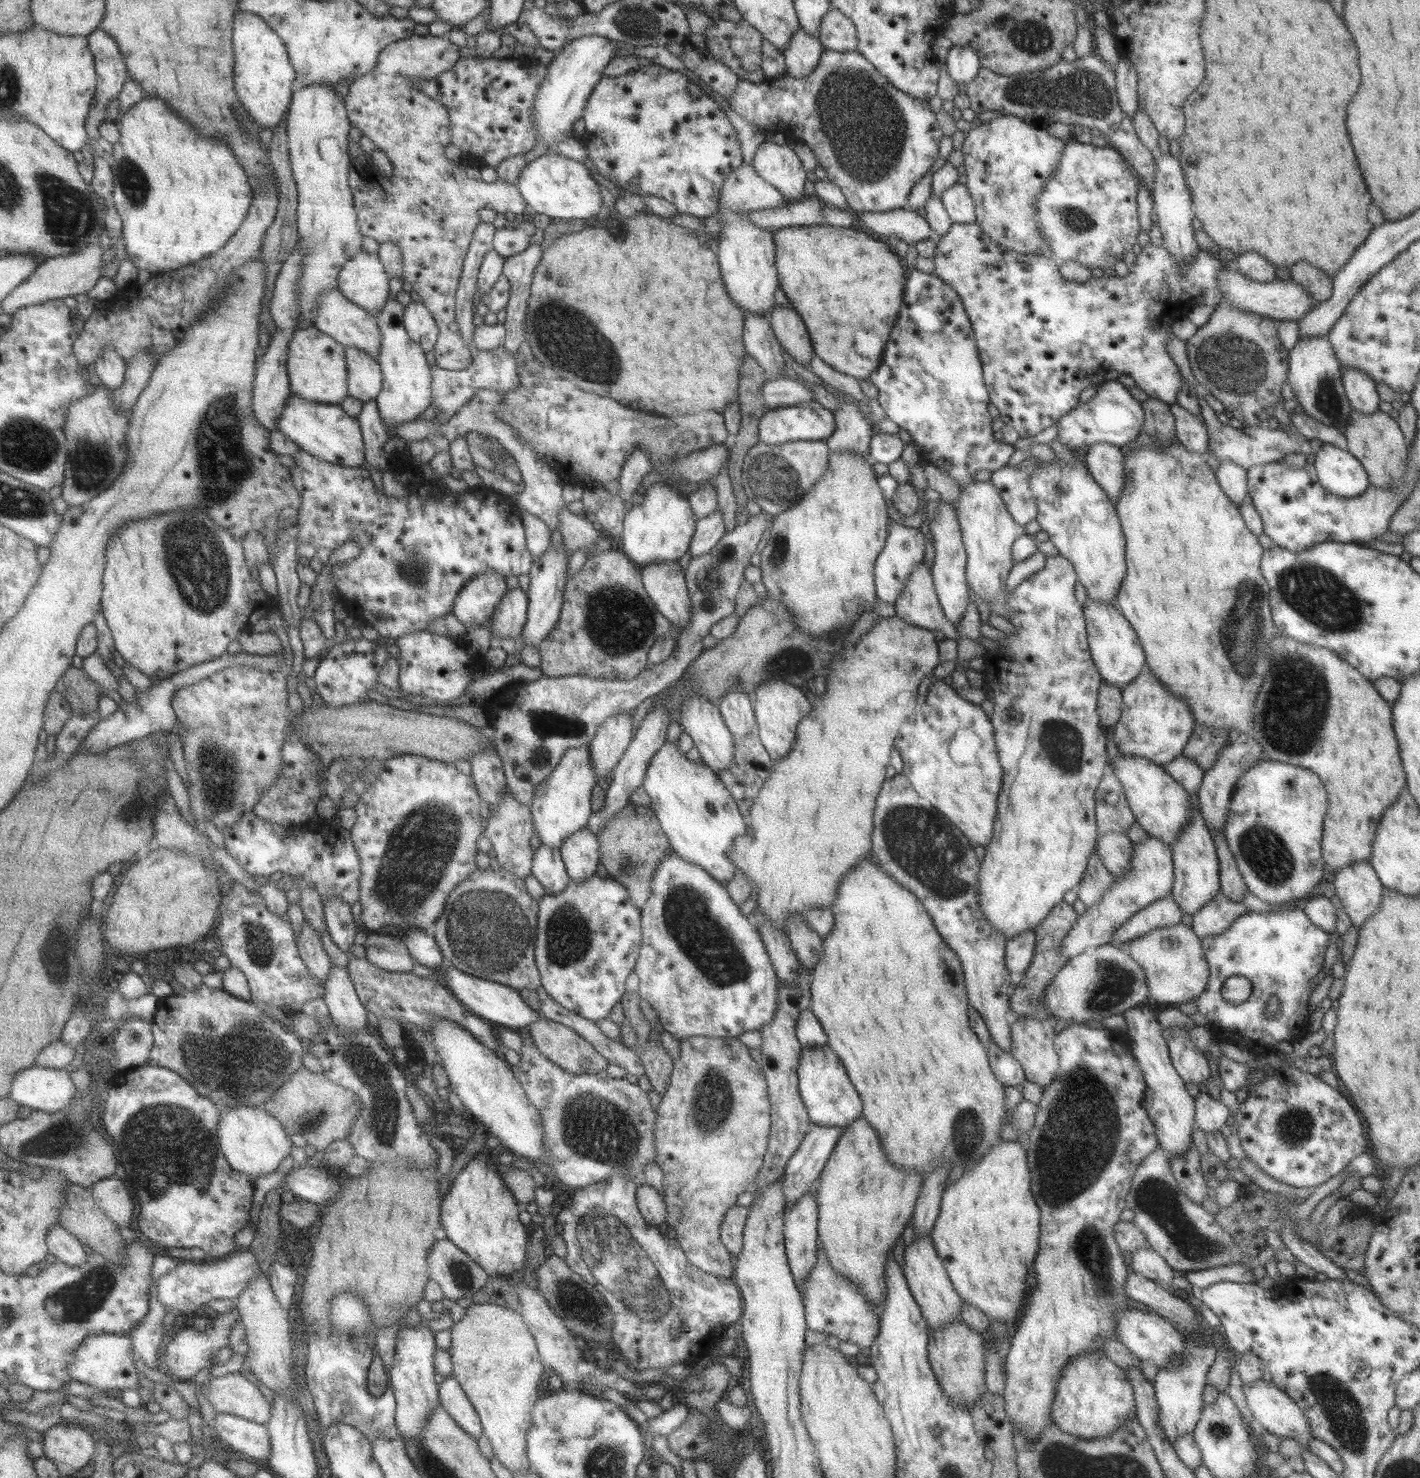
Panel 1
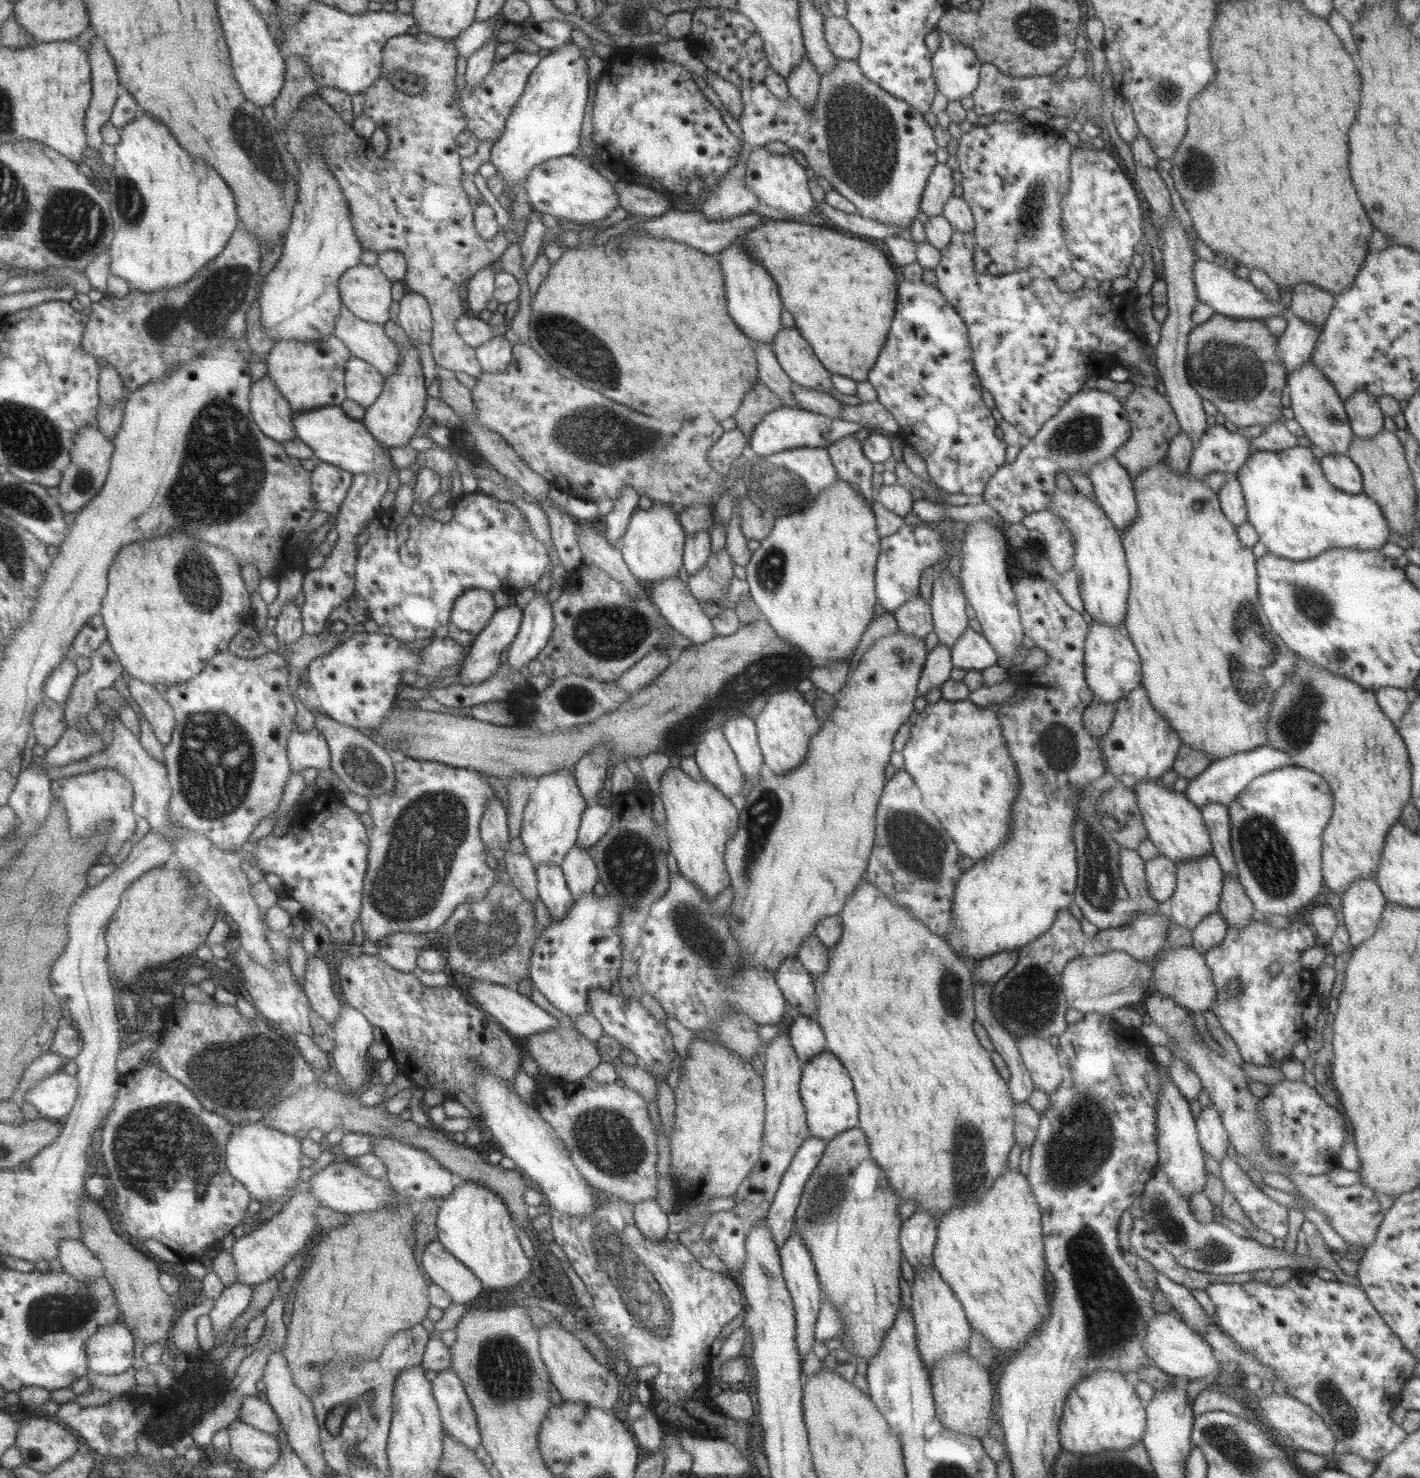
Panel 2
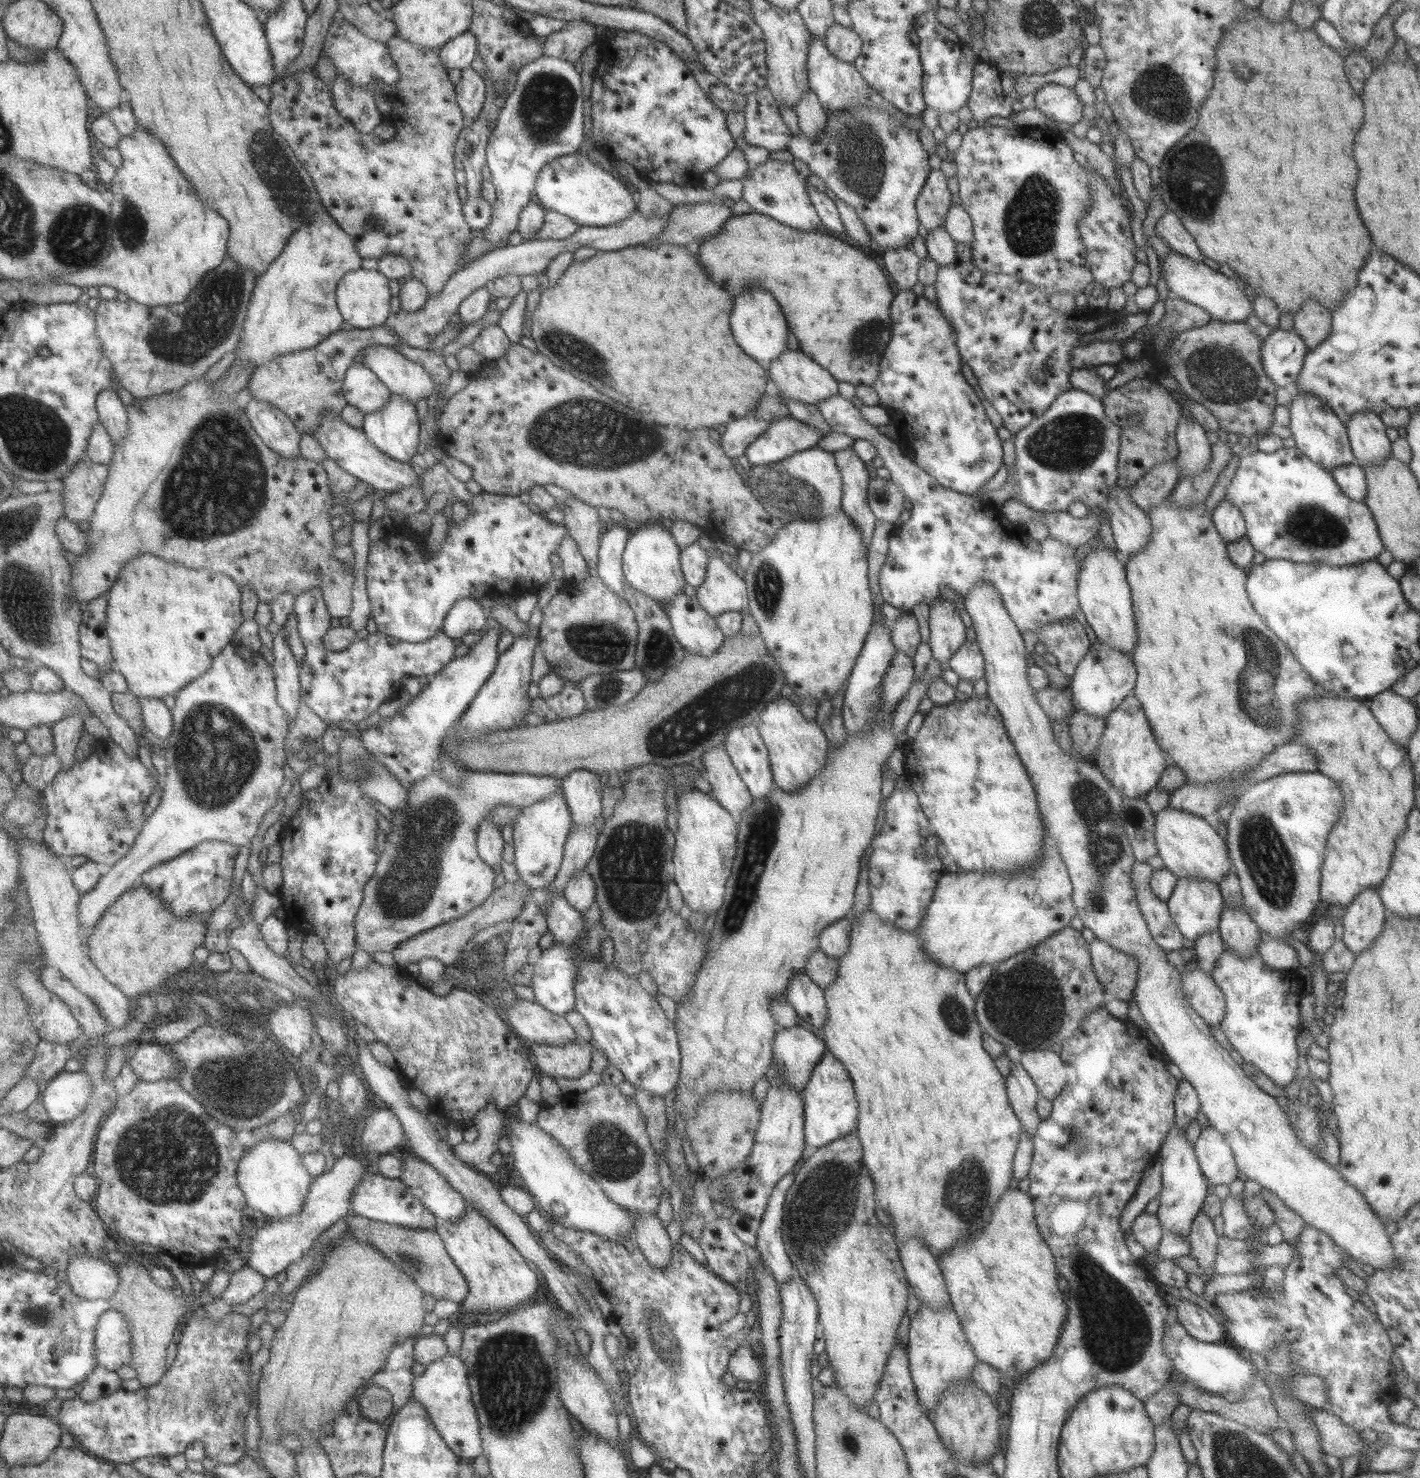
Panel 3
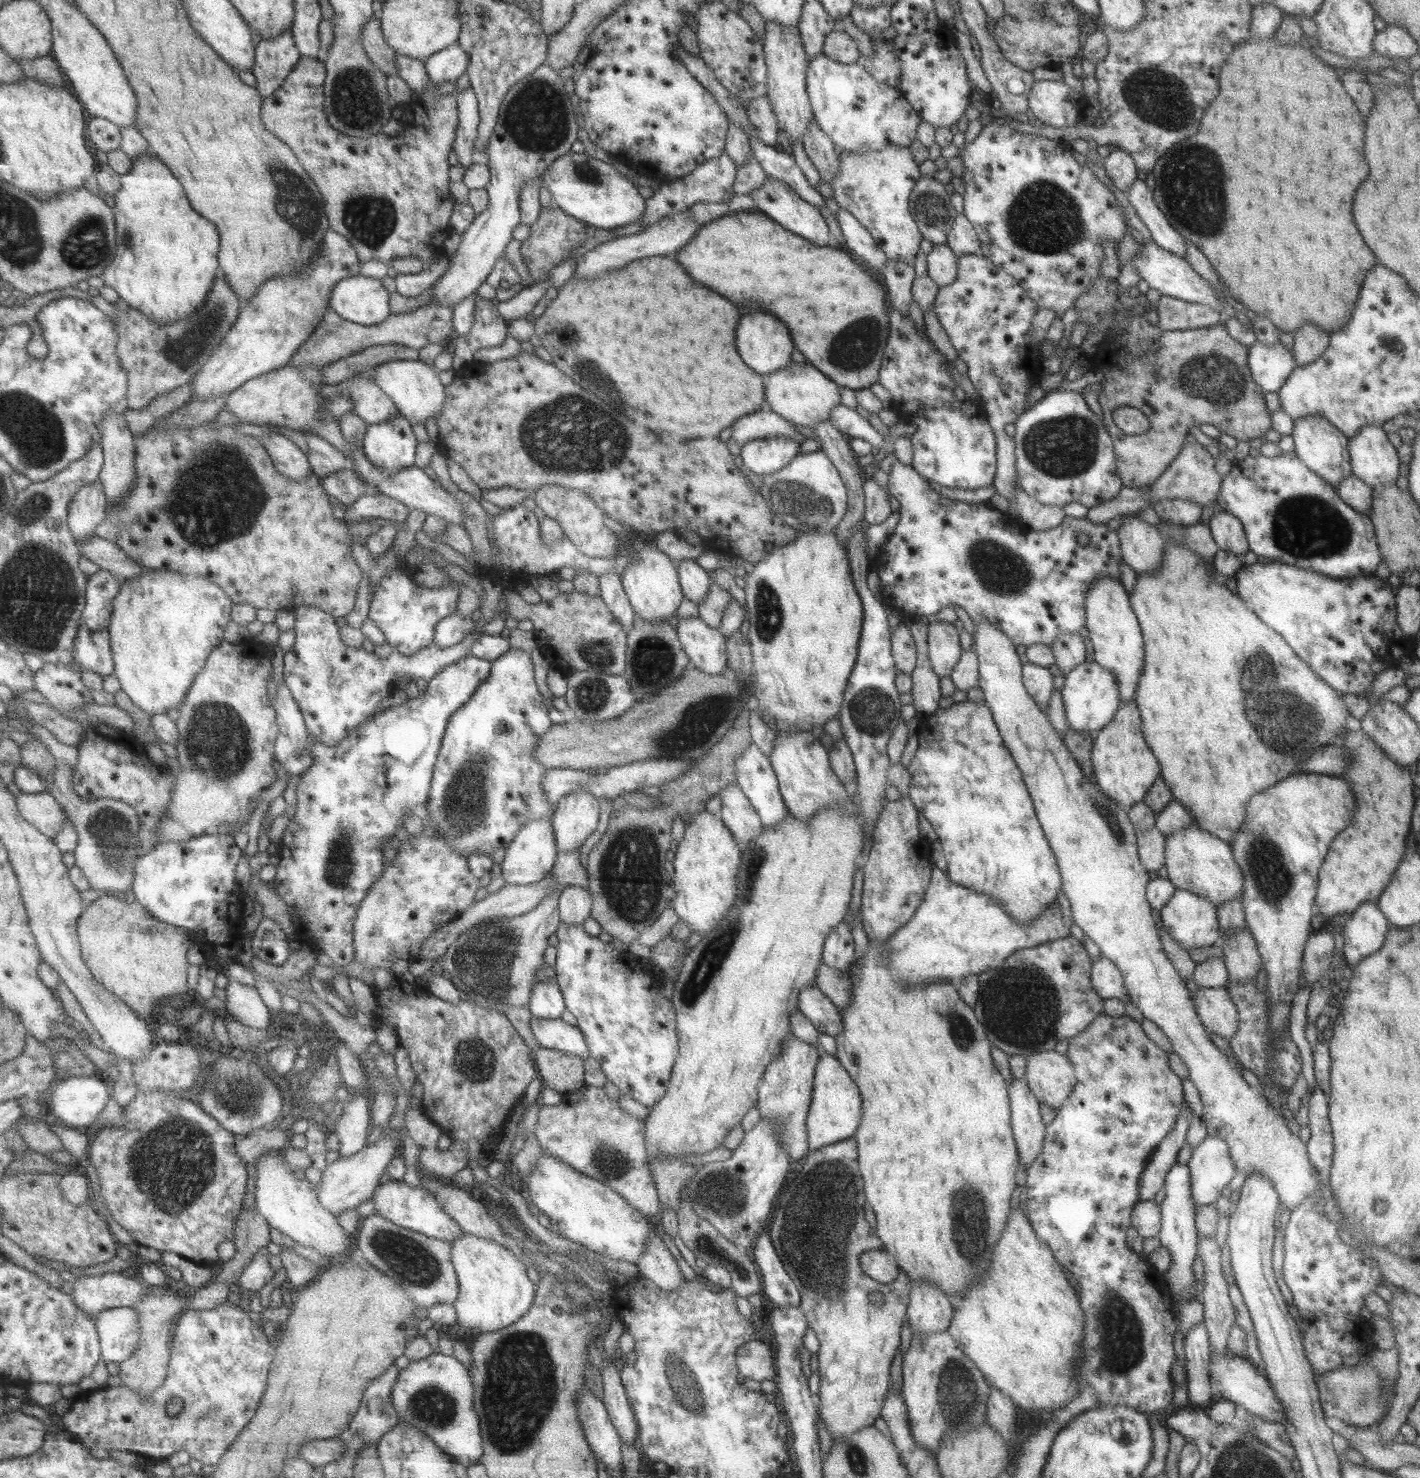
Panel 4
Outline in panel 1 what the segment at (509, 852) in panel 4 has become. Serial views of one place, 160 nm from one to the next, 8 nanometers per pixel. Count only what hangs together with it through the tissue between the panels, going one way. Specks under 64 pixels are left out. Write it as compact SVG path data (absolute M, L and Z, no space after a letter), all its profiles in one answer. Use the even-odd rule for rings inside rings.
M588 744L565 751L551 774L534 786L532 801L528 804L534 833L541 844L558 849L565 838L586 826L593 811L590 808L590 791L595 784L597 778L590 766Z

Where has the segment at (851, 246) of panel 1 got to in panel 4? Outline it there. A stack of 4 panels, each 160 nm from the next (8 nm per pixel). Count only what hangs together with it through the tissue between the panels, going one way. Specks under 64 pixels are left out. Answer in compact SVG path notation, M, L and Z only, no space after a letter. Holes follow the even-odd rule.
M757 210L727 213L698 229L693 238L672 255L697 284L731 300L741 314L751 310L773 312L773 316L789 328L794 348L837 387L859 390L878 382L889 328L888 309L883 303L885 292L877 277L855 261L849 252L843 252L833 243L821 248L813 246Z

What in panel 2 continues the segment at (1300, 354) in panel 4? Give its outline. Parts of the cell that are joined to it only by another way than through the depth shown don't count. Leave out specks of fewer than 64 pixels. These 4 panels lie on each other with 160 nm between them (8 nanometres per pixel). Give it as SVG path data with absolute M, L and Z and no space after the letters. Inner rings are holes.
M1306 282L1296 284L1291 293L1288 314L1322 328L1333 306L1335 295Z

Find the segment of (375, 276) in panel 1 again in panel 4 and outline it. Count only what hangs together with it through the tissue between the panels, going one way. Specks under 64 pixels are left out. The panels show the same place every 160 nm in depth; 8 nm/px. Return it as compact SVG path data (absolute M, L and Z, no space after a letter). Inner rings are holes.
M358 273L336 283L331 306L343 317L360 325L377 325L388 318L387 288L380 280Z

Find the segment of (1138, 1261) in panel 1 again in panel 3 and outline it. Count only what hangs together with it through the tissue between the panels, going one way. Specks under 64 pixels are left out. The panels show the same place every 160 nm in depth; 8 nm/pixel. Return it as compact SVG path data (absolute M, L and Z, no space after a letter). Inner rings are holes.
M1181 1298L1175 1302L1173 1308L1176 1310L1176 1318L1189 1337L1209 1343L1222 1341L1225 1328L1203 1308Z

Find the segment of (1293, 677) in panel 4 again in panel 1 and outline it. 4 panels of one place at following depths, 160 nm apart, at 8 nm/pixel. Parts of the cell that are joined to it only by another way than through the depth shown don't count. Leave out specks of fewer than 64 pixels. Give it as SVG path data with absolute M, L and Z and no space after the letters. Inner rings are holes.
M1176 440L1167 446L1142 446L1134 448L1124 457L1124 485L1121 496L1114 503L1116 515L1125 539L1124 559L1126 573L1119 584L1119 591L1114 601L1117 610L1131 624L1131 629L1137 635L1145 660L1144 664L1151 674L1174 696L1182 698L1191 708L1191 717L1195 725L1206 726L1210 730L1226 730L1235 734L1250 734L1253 728L1253 707L1257 698L1257 690L1265 672L1269 670L1269 662L1259 648L1259 640L1273 640L1273 626L1268 604L1269 586L1265 583L1260 571L1260 560L1264 548L1258 543L1258 537L1251 534L1243 522L1240 510L1222 493L1217 484L1214 472L1205 463L1204 453L1191 452Z

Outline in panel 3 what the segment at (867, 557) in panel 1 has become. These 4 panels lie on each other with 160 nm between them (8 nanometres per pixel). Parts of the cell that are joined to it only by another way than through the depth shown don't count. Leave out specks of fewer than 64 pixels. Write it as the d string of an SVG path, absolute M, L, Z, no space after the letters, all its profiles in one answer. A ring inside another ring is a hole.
M842 510L832 513L831 516L824 516L817 520L806 519L797 520L793 523L789 522L782 526L775 536L770 540L759 552L752 555L750 563L747 569L744 570L744 582L746 584L747 599L749 615L753 617L755 625L758 628L758 636L763 639L763 645L767 653L773 657L773 661L779 667L782 672L782 678L784 684L787 684L792 690L792 695L789 696L789 700L797 703L797 705L804 698L812 698L819 704L823 698L830 698L837 694L837 691L844 686L848 674L853 668L856 657L859 655L863 642L865 641L865 635L870 631L873 626L873 604L872 596L869 592L869 586L867 582L867 546L861 542L861 535L858 530L854 528L852 522L846 517L846 514Z

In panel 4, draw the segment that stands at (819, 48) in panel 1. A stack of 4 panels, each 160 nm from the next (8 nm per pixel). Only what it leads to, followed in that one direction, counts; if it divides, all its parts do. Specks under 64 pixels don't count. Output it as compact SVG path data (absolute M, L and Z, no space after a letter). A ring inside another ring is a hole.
M813 121L809 122L809 127L802 138L803 151L809 161L819 173L820 180L829 185L831 179L837 175L837 158L833 151L833 143L829 137L819 129L819 125Z

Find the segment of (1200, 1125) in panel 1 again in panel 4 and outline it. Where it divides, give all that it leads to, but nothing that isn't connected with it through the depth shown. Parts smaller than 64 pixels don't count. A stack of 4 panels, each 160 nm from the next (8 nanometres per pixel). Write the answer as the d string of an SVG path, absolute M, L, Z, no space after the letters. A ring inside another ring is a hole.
M1207 1136L1192 1148L1187 1162L1191 1201L1195 1207L1215 1204L1235 1172L1228 1146L1216 1137Z

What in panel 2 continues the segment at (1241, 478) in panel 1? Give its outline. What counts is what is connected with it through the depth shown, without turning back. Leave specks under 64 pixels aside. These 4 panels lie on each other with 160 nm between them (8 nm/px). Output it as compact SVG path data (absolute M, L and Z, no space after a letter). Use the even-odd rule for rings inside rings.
M1226 473L1226 483L1218 492L1218 503L1224 517L1236 529L1247 520L1247 509L1239 481L1233 473Z

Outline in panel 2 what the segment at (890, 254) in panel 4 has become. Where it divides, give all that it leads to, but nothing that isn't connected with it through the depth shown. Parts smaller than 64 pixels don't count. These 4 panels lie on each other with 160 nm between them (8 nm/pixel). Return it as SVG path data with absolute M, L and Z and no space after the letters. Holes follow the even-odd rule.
M838 59L831 72L820 75L817 99L807 111L793 97L779 101L763 83L740 88L741 150L737 164L747 163L748 152L779 141L801 152L816 177L829 182L863 218L906 228L920 212L920 198L936 166L937 143L923 115L867 80L855 60Z

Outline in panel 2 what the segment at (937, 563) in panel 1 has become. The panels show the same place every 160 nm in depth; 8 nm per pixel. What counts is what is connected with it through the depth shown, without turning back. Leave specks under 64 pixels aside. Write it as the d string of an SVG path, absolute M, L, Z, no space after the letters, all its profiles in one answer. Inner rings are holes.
M944 568L939 578L933 580L931 590L931 621L937 643L951 649L953 643L967 629L965 596L959 578L951 576Z

